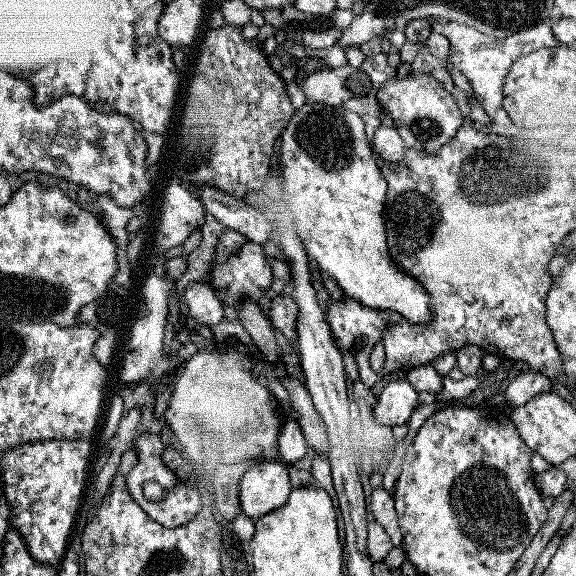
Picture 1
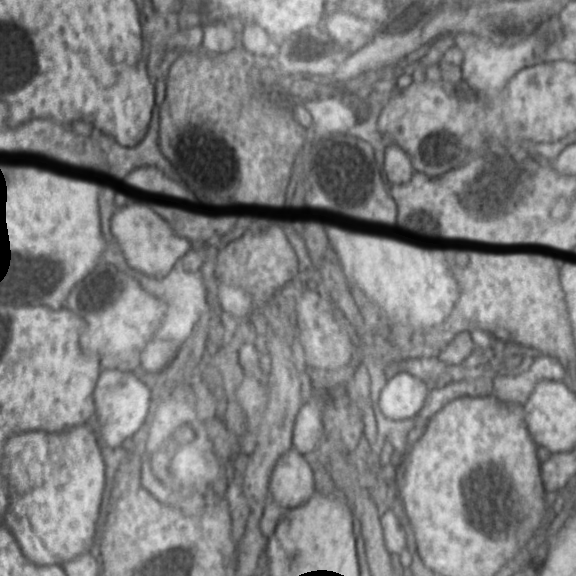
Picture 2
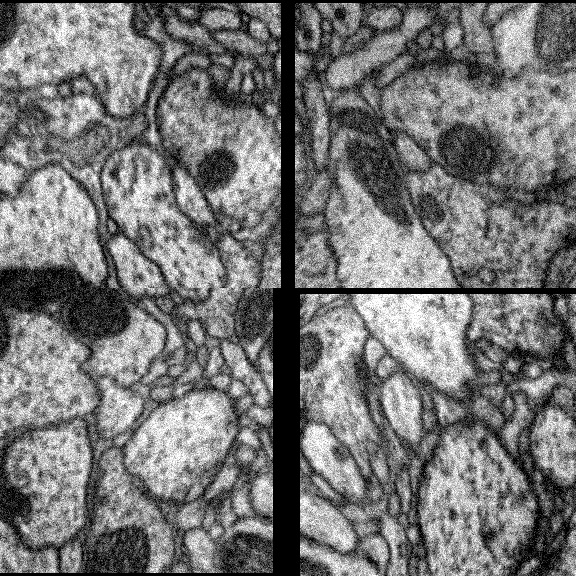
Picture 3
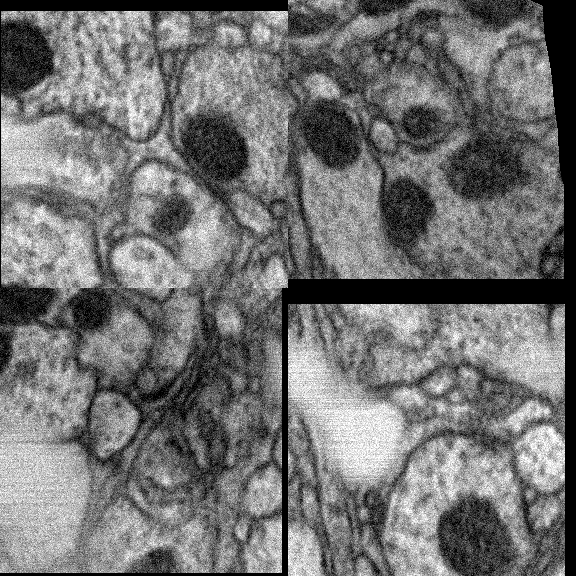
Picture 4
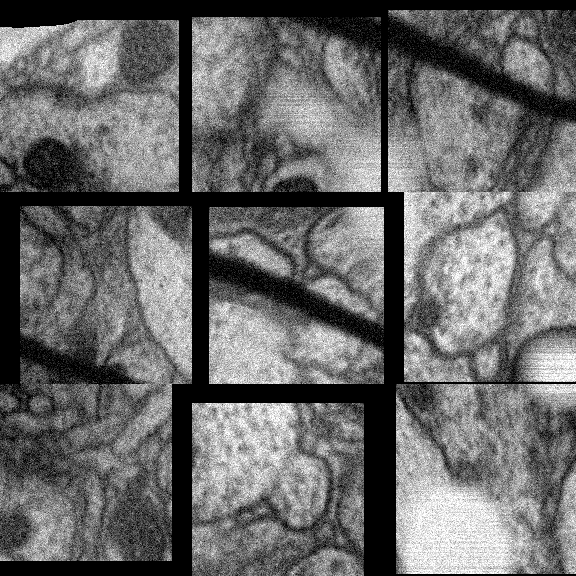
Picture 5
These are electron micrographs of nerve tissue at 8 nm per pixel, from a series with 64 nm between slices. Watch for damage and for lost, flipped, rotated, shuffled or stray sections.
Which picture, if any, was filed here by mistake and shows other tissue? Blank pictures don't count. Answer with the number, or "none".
none

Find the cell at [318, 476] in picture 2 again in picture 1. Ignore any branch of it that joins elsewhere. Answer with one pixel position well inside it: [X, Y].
[299, 478]

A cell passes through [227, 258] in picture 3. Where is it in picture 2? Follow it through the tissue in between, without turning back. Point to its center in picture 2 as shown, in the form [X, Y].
[260, 262]

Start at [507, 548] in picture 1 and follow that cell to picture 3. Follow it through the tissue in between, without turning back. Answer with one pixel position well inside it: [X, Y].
[476, 518]

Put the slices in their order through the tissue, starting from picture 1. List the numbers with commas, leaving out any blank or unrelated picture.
1, 4, 2, 5, 3

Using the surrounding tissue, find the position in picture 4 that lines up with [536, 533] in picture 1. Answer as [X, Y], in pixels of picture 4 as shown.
[527, 566]

